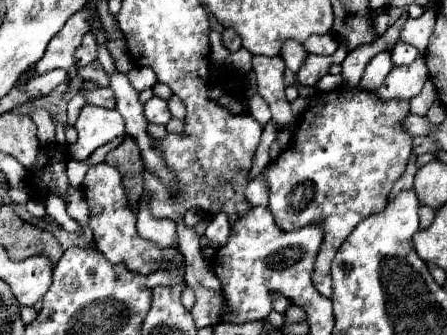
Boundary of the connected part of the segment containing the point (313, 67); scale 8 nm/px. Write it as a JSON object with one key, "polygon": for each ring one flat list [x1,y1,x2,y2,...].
{"polygon":[[337,49,337,51,335,51,333,55,329,55,329,57,307,55,305,63,303,63,301,69,297,71,299,83,313,87,323,75,327,75,327,71,329,71,329,67,331,67,333,63,343,63,343,59,345,59,347,53,349,53,349,51,339,51,339,49]]}

